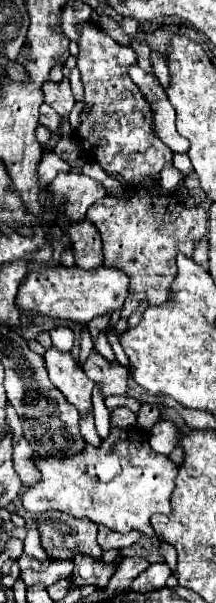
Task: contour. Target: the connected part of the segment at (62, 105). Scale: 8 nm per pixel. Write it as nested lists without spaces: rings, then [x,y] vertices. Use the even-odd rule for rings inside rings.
[[[64,78],[60,84],[46,82],[44,84],[44,102],[48,106],[52,106],[60,114],[60,118],[66,118],[70,114],[70,110],[74,108],[74,96],[70,90],[68,78]]]

